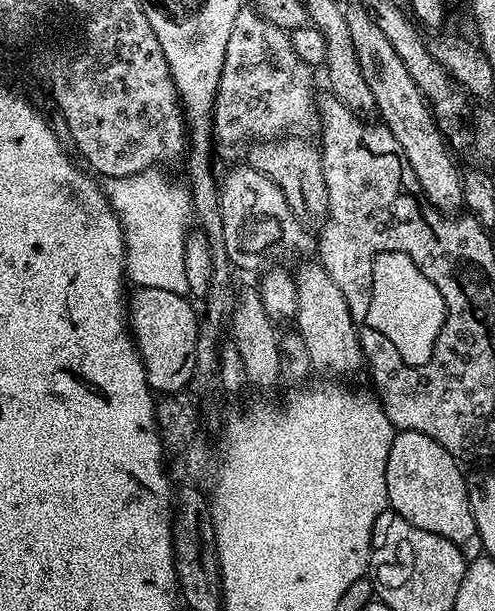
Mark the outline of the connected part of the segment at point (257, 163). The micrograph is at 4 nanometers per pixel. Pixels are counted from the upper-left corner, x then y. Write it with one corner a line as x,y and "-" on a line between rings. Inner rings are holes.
286,136
281,140
262,140
250,150
249,165
256,167
280,192
284,192
284,200
288,200
290,211
299,220
305,218
321,219
326,214
328,204
328,188
324,184
322,172
322,156
317,149
308,146
302,136

